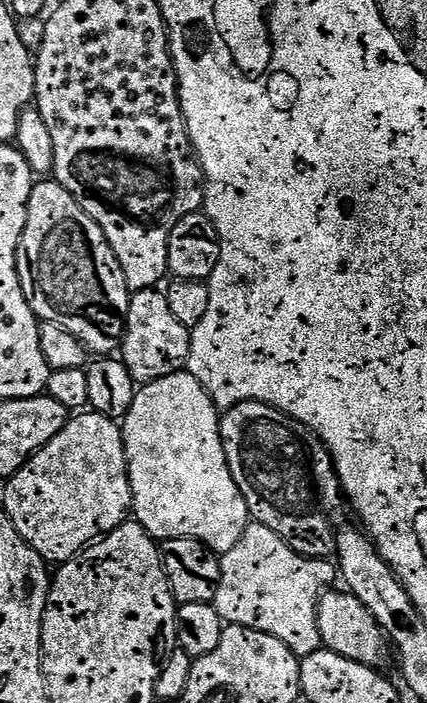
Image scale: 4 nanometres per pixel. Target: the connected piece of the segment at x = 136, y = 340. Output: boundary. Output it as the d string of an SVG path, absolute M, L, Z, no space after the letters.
M147 288L144 292L131 293L122 359L137 385L150 384L175 372L185 371L188 367L191 341L190 329L182 326L178 318L174 318L173 312L170 311L168 297L163 291Z

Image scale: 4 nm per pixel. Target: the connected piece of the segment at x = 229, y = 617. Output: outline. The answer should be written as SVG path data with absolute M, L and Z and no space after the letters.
M252 522L237 545L220 556L220 569L222 578L214 603L225 625L237 624L270 634L286 642L288 649L301 658L322 647L318 626L320 598L329 591L328 583L338 576L328 560L300 556L274 530Z

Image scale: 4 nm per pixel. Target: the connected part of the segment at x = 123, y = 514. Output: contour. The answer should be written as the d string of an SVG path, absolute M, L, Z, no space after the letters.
M84 410L79 414L73 415L71 419L69 419L68 425L65 426L45 448L37 450L36 453L10 477L7 484L8 493L4 496L4 504L2 504L3 511L7 512L8 517L14 522L14 526L18 530L18 534L22 534L24 541L27 542L45 562L51 562L56 566L66 563L67 560L73 560L73 558L80 555L89 544L107 536L108 533L114 531L117 526L125 523L133 511L131 478L128 476L127 451L124 448L124 433L121 425L115 420L106 418L102 413L93 412L91 410Z

